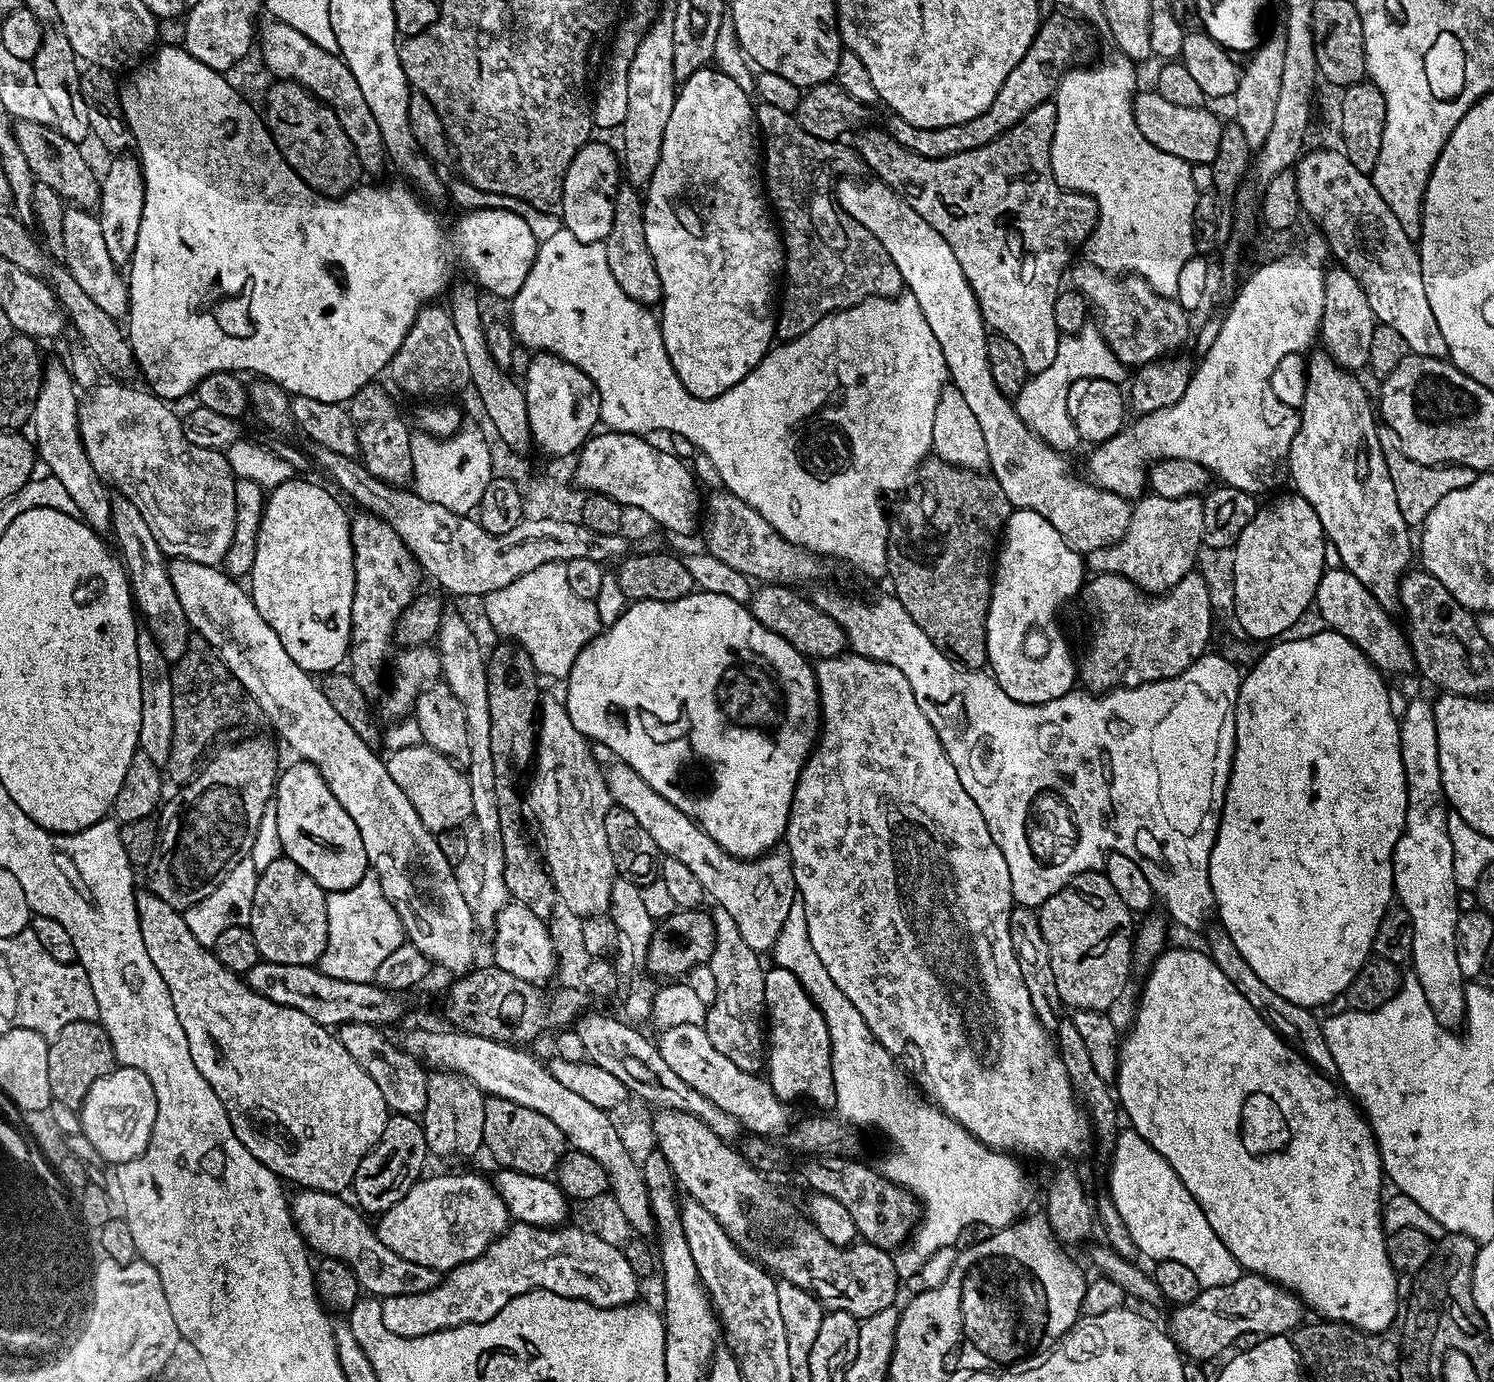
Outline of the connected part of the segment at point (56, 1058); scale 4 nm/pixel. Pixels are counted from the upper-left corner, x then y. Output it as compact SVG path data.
M79 1020L70 1022L70 1026L65 1026L58 1035L51 1037L48 1046L48 1065L50 1066L50 1090L53 1101L64 1104L67 1108L79 1109L80 1105L84 1103L90 1086L94 1086L94 1082L98 1078L102 1078L117 1067L117 1062L114 1046L102 1025L96 1020Z

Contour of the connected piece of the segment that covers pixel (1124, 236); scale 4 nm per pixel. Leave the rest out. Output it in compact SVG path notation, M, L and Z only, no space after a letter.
M1119 54L1113 56L1113 60L1108 60L1105 64L1096 64L1093 68L1076 66L1071 70L1065 71L1064 75L1061 76L1059 85L1054 93L1056 125L1054 126L1054 142L1052 143L1052 173L1056 181L1065 190L1083 192L1085 197L1091 198L1096 202L1098 215L1096 217L1096 228L1089 236L1086 245L1086 251L1088 251L1088 256L1086 256L1087 263L1098 266L1103 272L1140 276L1158 294L1175 298L1178 294L1178 274L1182 271L1182 266L1186 266L1188 259L1194 255L1192 219L1194 218L1194 206L1196 205L1198 191L1192 177L1193 165L1188 164L1182 158L1174 158L1174 154L1166 154L1162 150L1158 150L1158 146L1154 146L1150 142L1146 142L1146 138L1142 138L1132 113L1132 98L1138 91L1136 72L1132 69L1135 68L1133 61Z

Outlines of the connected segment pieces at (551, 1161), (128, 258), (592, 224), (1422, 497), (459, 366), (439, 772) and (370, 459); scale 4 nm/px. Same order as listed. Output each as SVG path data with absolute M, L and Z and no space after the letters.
M488 1096L484 1110L484 1148L497 1160L500 1168L531 1176L551 1177L555 1173L557 1164L564 1157L566 1141L562 1130L558 1130L550 1118L538 1114L538 1110L530 1110L530 1106L518 1106L518 1102L498 1096Z
M120 154L108 164L108 169L102 172L100 181L100 202L98 205L98 219L102 226L102 238L106 242L106 251L118 266L132 263L134 246L138 246L138 226L142 226L142 206L144 205L144 169L135 155Z
M598 140L584 144L575 155L574 162L567 168L563 182L560 203L563 227L570 230L574 238L578 238L579 241L602 242L613 225L614 202L621 180L622 170L617 153L615 156L608 145Z
M1387 426L1380 428L1380 445L1384 448L1386 470L1390 470L1390 482L1394 482L1394 498L1398 498L1398 510L1402 510L1402 518L1409 526L1423 525L1424 519L1438 506L1441 498L1446 498L1454 490L1462 490L1462 486L1470 486L1474 482L1477 472L1467 468L1465 464L1423 464L1411 460L1400 449L1394 439L1394 434Z
M433 302L417 314L390 365L393 382L412 396L452 398L455 392L467 389L472 382L462 341L458 339L458 330L454 330L452 313L447 307L440 305L439 308L438 305L439 303Z
M421 743L409 749L398 749L387 757L386 763L390 770L390 778L398 782L402 794L410 798L410 806L418 810L418 818L431 832L445 832L448 828L460 828L463 820L472 815L472 799L468 777L460 772L455 763L438 750Z
M373 382L362 386L358 394L354 394L347 410L352 415L354 430L358 434L358 456L370 474L374 474L379 480L393 486L404 486L412 478L412 459L410 458L410 446L413 433L408 432L408 424L400 417L394 401L388 397L384 388L379 388L379 383Z

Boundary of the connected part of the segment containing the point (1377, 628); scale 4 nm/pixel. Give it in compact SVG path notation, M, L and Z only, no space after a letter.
M1343 566L1335 567L1336 568L1329 567L1322 574L1322 578L1318 582L1318 590L1316 591L1314 601L1315 611L1320 611L1321 618L1328 623L1325 625L1327 625L1331 631L1350 638L1350 642L1354 642L1354 646L1358 646L1358 650L1362 650L1362 654L1366 654L1368 661L1380 669L1381 673L1411 673L1414 668L1414 657L1405 629L1401 627L1401 625L1399 628L1399 626L1392 621L1393 617L1376 601L1374 594L1370 594L1370 590L1366 590L1366 586L1362 586L1362 582L1358 582L1358 578L1354 578L1354 574L1350 574Z

